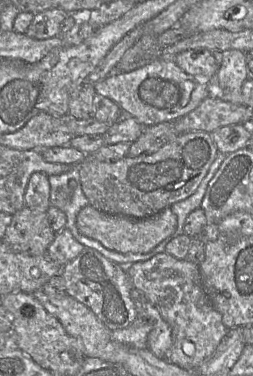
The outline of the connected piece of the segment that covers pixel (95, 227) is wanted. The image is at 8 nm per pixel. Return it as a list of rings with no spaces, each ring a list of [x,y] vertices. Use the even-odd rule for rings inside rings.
[[[88,205],[77,215],[76,227],[82,235],[98,241],[105,248],[119,253],[147,253],[166,238],[172,238],[177,228],[177,218],[170,208],[154,216],[134,219],[108,215]]]

